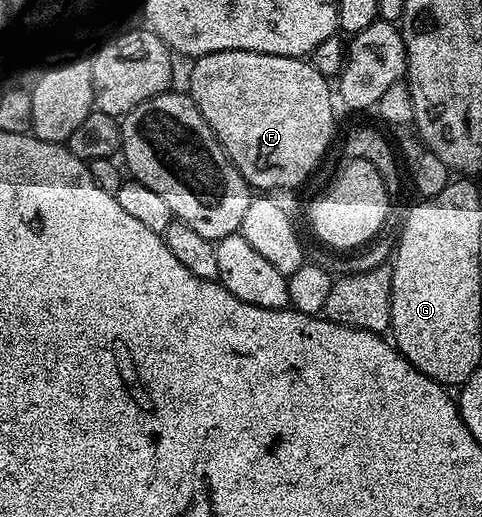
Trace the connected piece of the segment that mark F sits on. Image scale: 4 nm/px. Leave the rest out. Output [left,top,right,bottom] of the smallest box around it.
[186,51,336,193]

